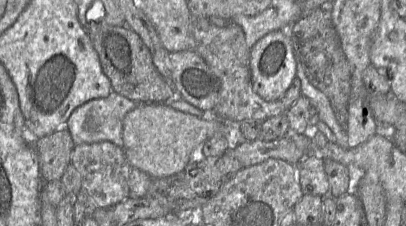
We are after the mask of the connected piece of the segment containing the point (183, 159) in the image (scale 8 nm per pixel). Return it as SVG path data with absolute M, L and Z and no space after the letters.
M138 103L123 119L122 148L131 167L147 173L152 179L167 177L182 171L196 154L196 149L213 136L223 136L228 141L228 149L247 141L238 130L239 123L204 119L176 110L164 103Z

